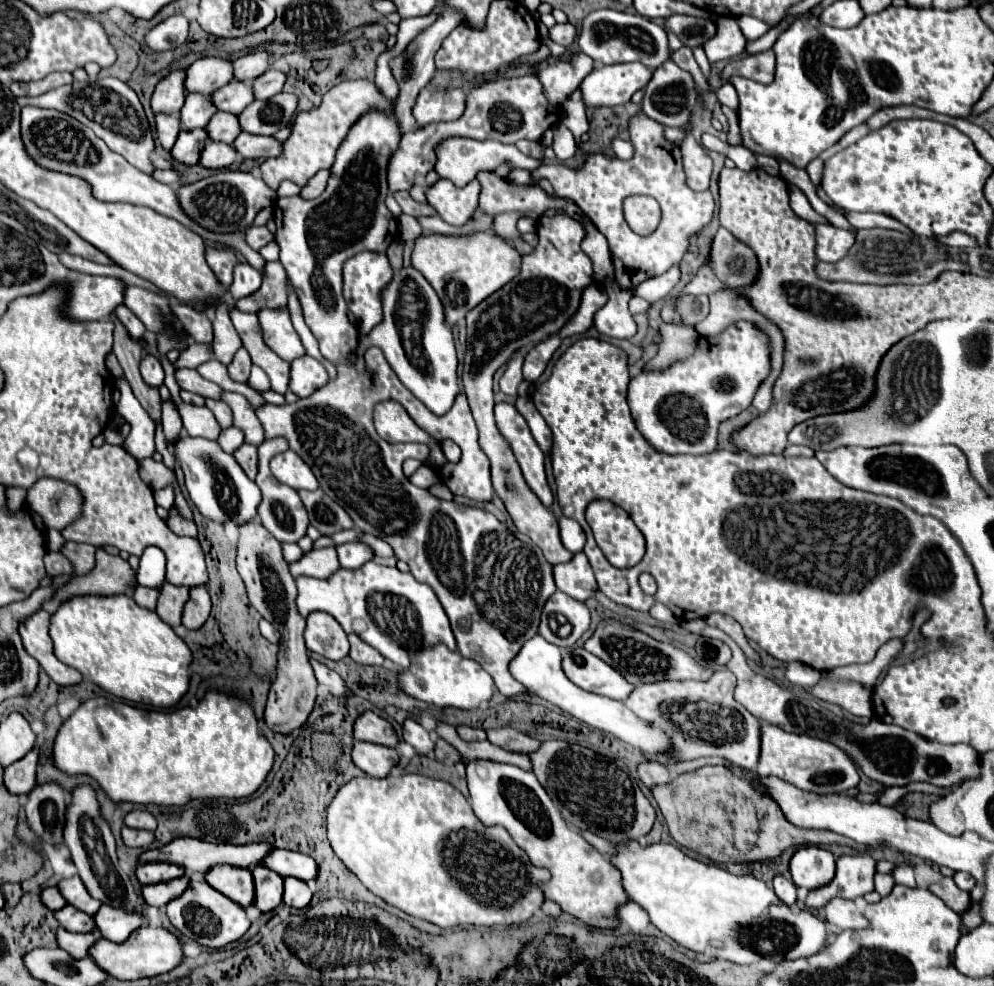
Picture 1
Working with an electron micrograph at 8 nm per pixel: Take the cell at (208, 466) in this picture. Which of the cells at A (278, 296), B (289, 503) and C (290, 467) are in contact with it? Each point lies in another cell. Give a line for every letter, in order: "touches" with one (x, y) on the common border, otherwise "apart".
A: apart
B: touches (260, 498)
C: apart

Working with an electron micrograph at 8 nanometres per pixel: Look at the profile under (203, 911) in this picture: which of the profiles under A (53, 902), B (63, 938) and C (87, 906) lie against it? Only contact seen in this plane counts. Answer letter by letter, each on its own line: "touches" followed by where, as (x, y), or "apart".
A: apart
B: apart
C: apart

